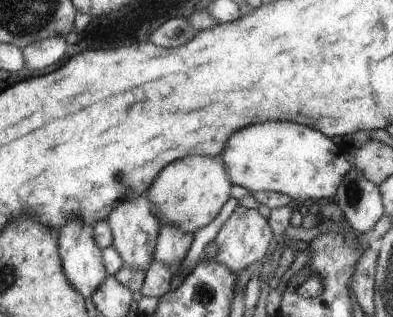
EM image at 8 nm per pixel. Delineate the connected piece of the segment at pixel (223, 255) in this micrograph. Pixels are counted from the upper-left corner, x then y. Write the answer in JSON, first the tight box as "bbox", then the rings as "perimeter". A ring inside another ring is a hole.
{"bbox":[210,206,272,276],"perimeter":[[[236,206],[230,218],[226,220],[216,238],[213,240],[216,247],[216,257],[210,261],[220,261],[220,265],[226,265],[228,269],[234,270],[238,276],[246,267],[250,267],[254,261],[262,259],[268,251],[272,241],[272,231],[268,221],[255,209]]]}

